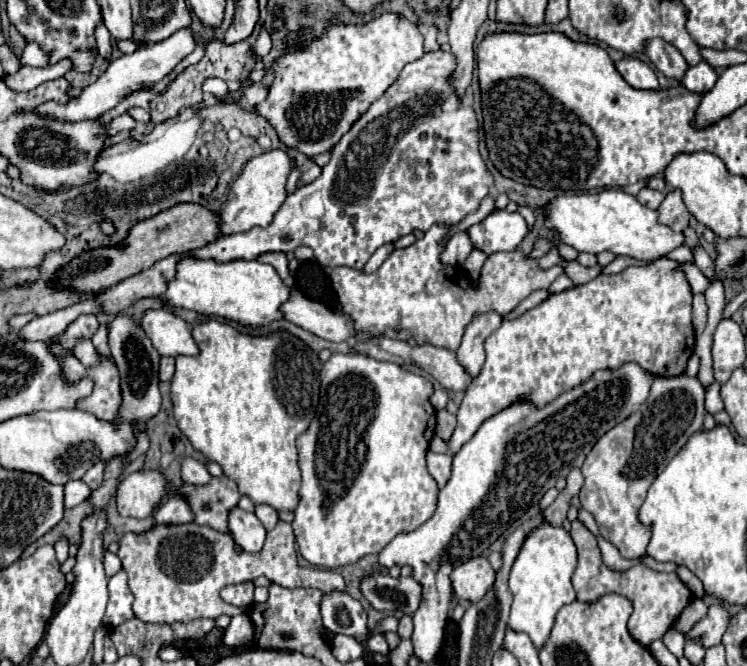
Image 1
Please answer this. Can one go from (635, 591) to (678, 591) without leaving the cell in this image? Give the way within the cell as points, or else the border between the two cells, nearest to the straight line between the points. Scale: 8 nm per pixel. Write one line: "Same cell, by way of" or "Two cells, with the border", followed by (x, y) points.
Same cell, by way of (656, 594)

